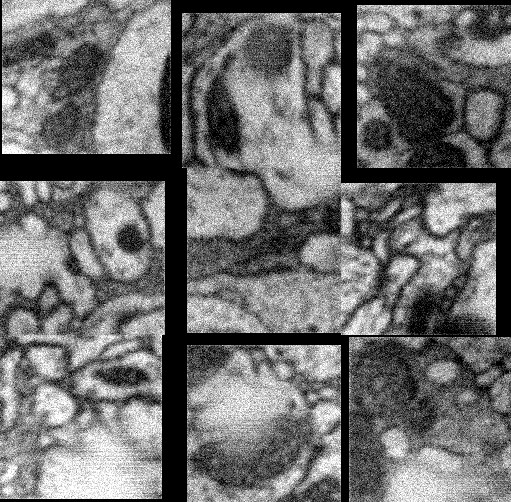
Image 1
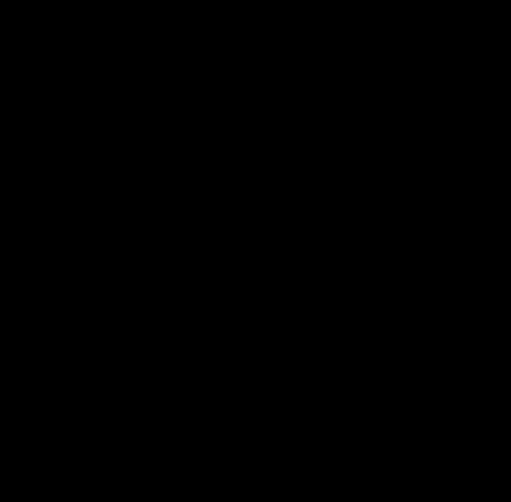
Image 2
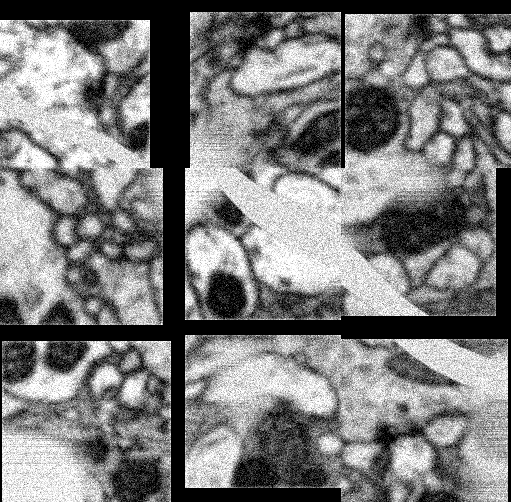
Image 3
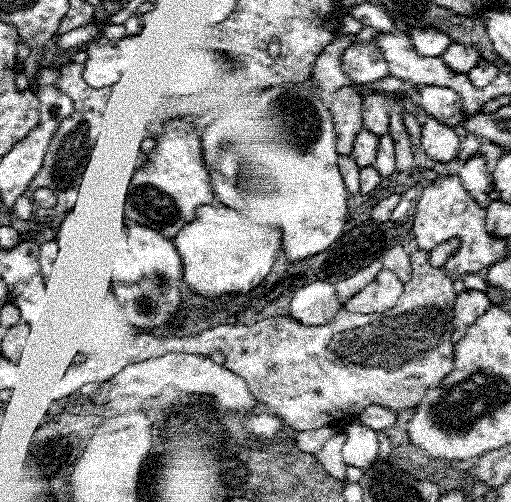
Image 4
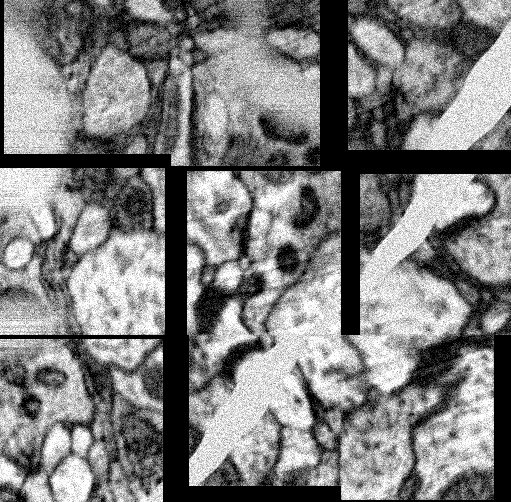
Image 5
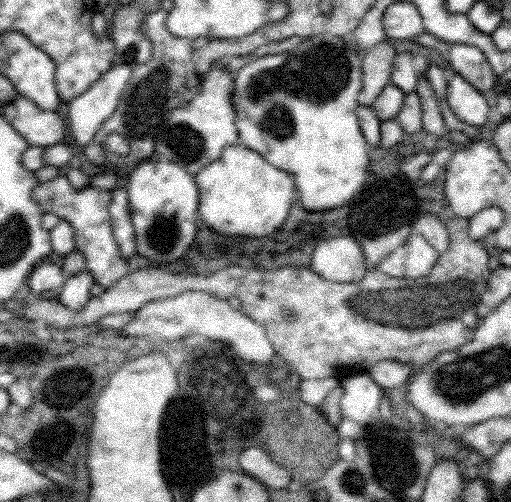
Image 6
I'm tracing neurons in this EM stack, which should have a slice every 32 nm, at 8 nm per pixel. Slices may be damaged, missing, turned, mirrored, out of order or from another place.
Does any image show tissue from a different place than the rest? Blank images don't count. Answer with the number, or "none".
5

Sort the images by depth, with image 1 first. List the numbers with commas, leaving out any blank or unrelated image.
1, 4, 6, 3

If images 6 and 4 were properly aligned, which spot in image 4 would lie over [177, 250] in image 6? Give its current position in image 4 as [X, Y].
[163, 318]

